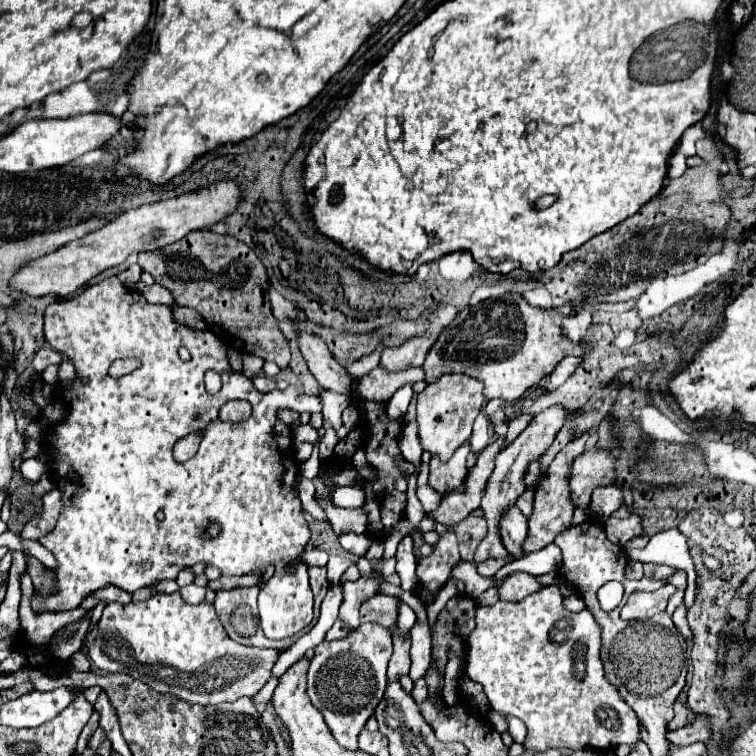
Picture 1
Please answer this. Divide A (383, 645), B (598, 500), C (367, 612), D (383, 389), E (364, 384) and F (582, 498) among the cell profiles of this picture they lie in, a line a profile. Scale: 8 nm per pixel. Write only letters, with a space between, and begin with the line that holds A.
A
B
C
D E
F

